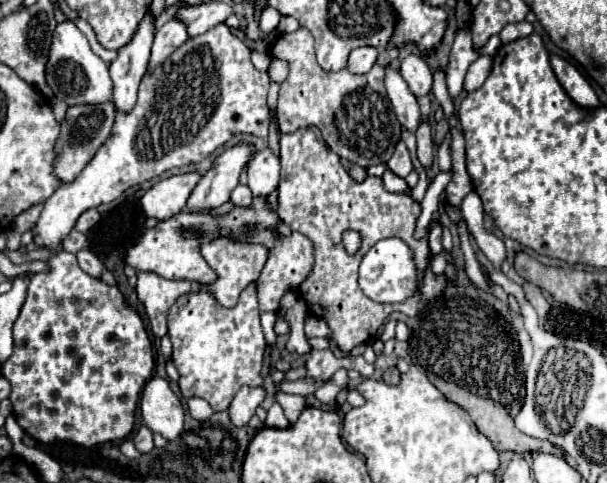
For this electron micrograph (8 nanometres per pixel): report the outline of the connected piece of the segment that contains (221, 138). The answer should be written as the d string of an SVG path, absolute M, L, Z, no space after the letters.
M224 23L212 27L208 33L198 37L190 37L184 45L180 45L168 61L160 63L152 73L146 73L138 101L130 113L116 111L114 127L104 145L96 151L92 161L82 169L76 181L64 183L56 193L44 203L42 215L34 225L34 241L42 247L56 249L62 239L74 229L76 219L90 207L98 207L100 203L110 203L118 199L128 187L140 185L162 175L168 169L198 163L218 147L226 145L234 135L250 133L256 137L268 137L268 73L260 73L250 61L250 49L242 39L238 39Z

